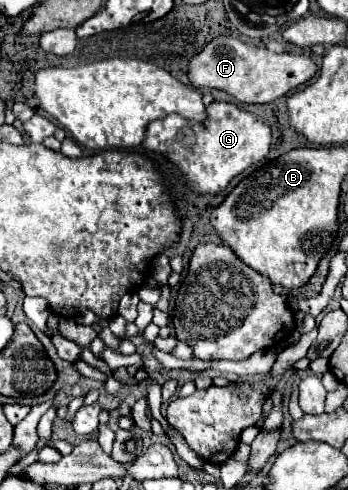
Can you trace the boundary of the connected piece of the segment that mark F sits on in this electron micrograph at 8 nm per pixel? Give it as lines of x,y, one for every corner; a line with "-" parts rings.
227,35
213,39
189,63
189,81
193,87
221,89
241,103
271,103
309,81
315,73
317,65
307,55
271,53
265,47
249,47
243,41

